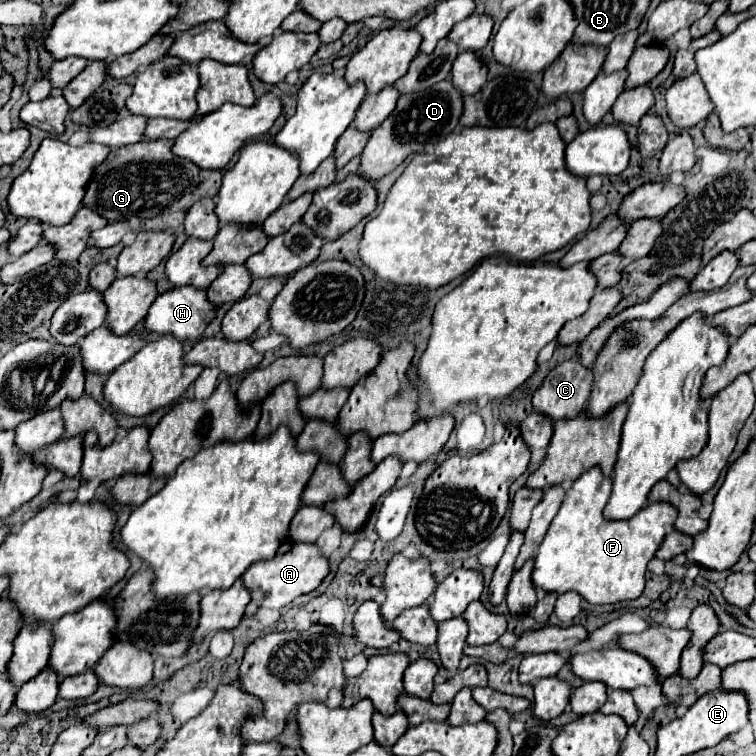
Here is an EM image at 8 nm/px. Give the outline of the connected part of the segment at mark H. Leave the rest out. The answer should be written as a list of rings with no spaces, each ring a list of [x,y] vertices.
[[[174,287],[156,297],[152,307],[148,309],[144,327],[150,333],[150,337],[170,333],[178,341],[198,341],[202,337],[204,329],[208,327],[208,323],[214,319],[214,315],[216,315],[216,307],[206,299],[206,291],[194,289],[194,287]]]

